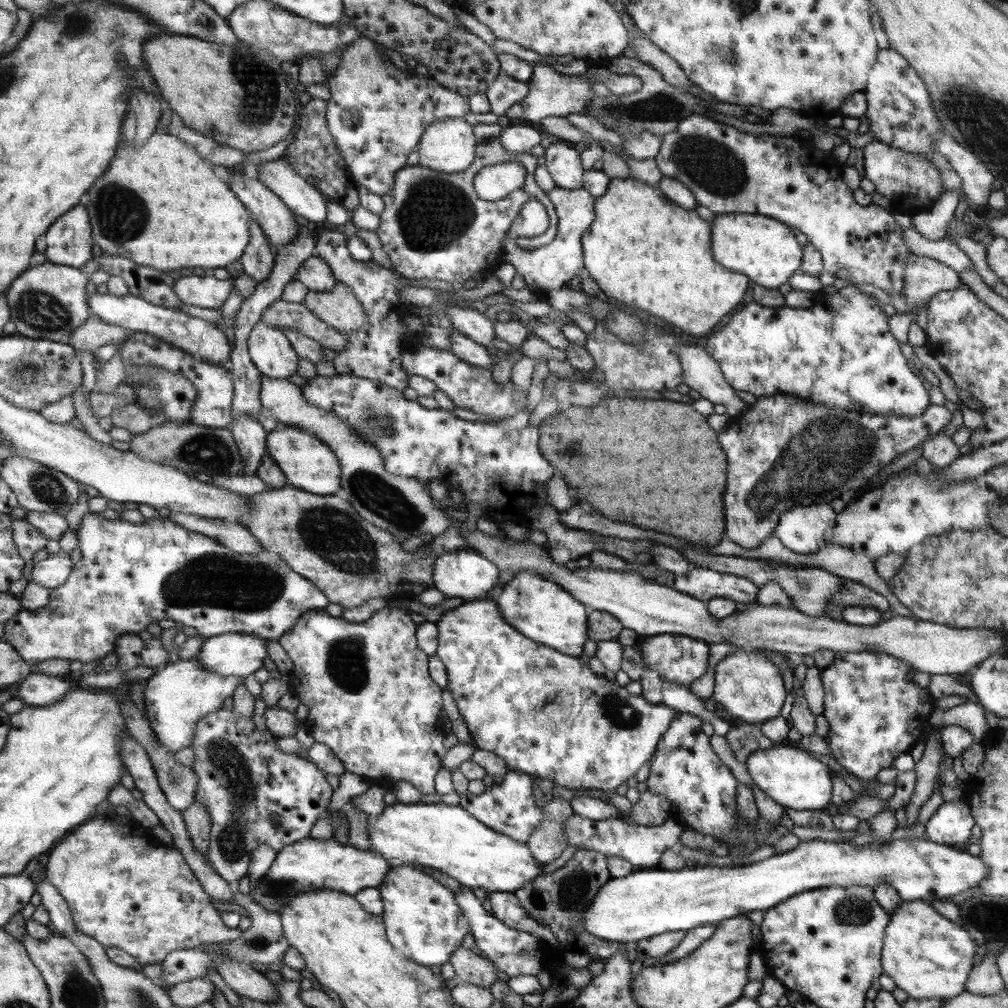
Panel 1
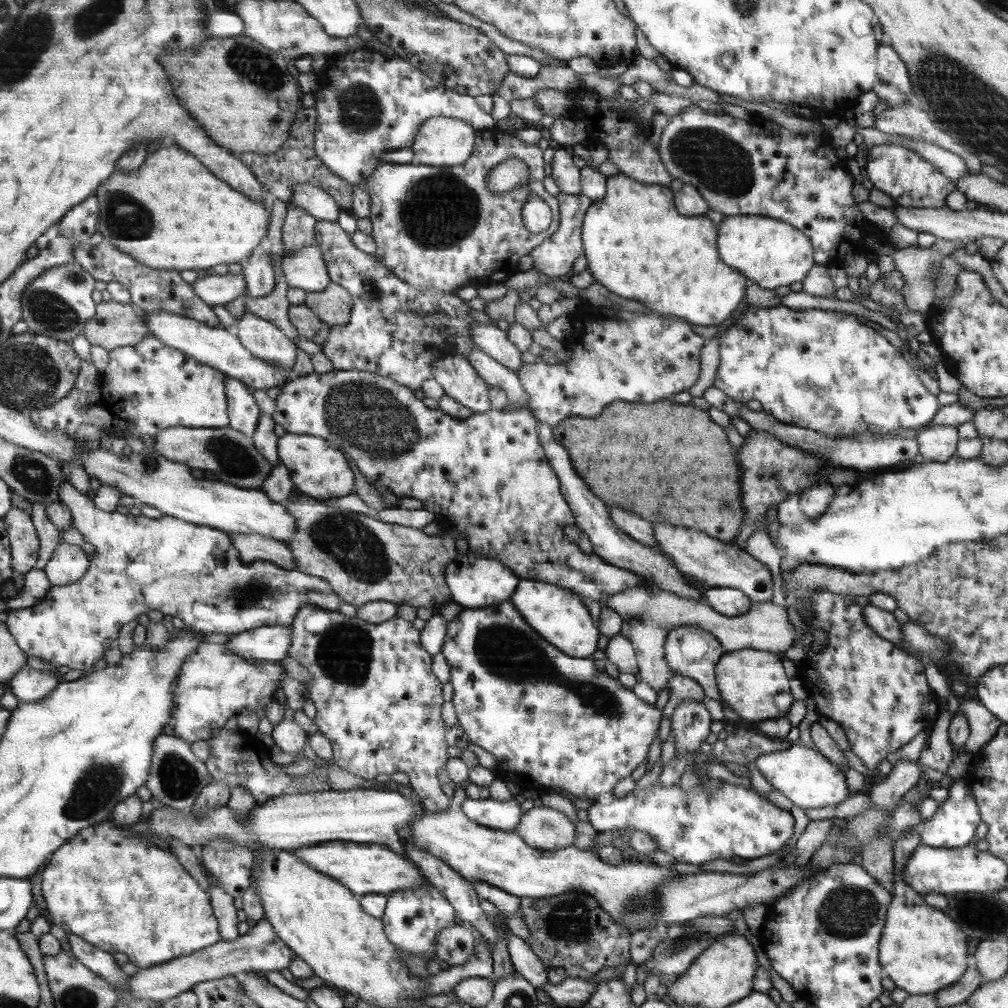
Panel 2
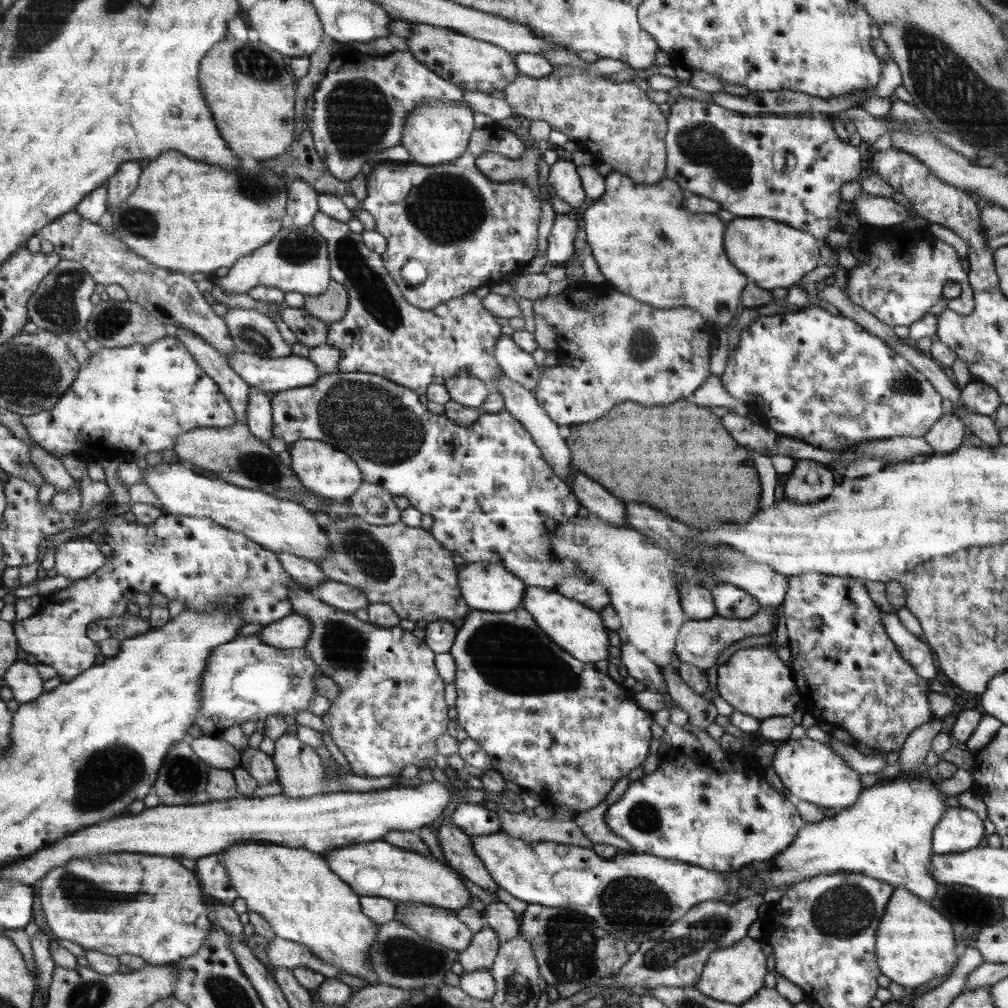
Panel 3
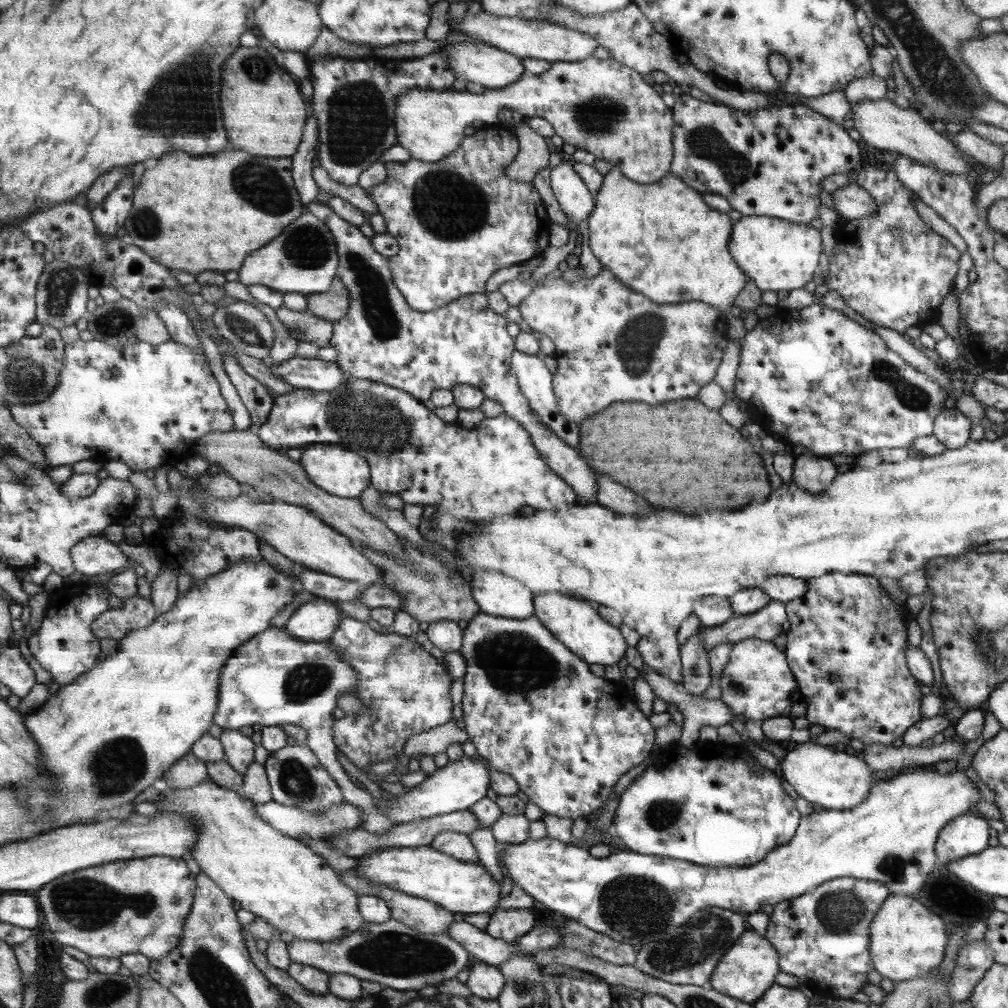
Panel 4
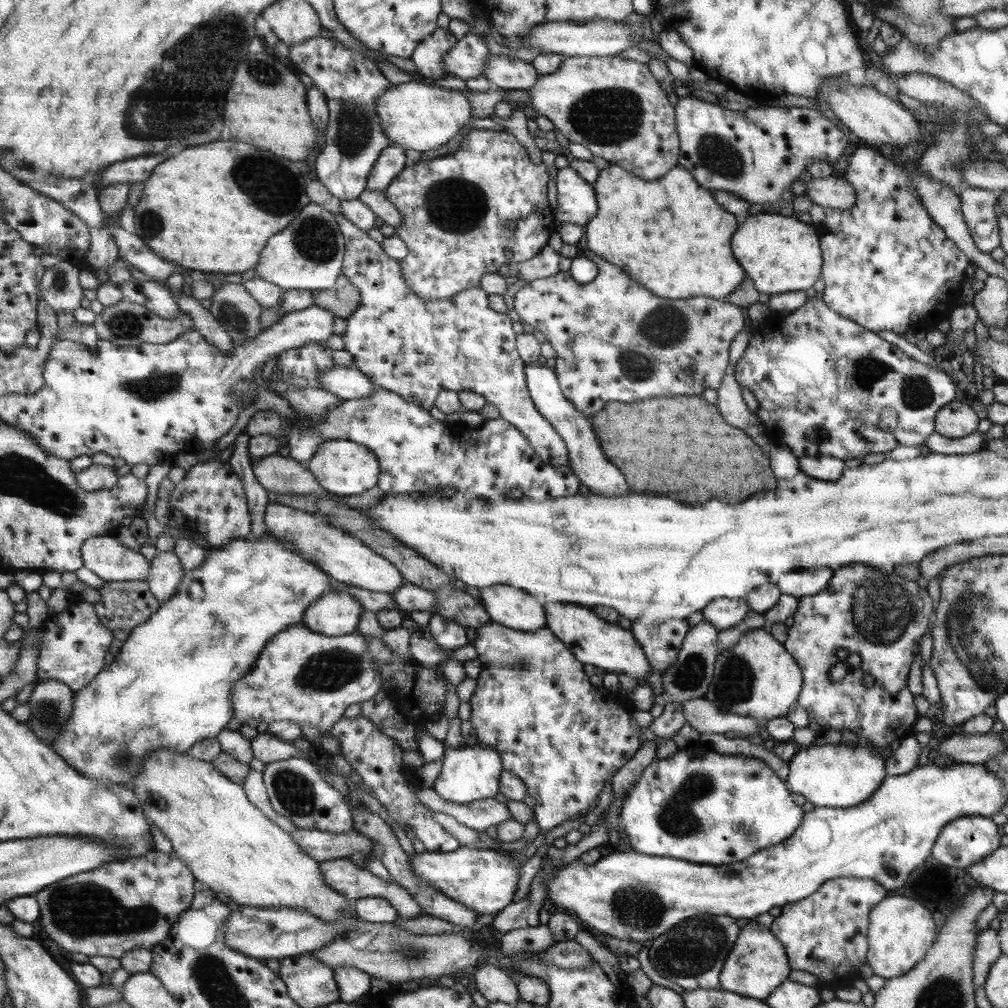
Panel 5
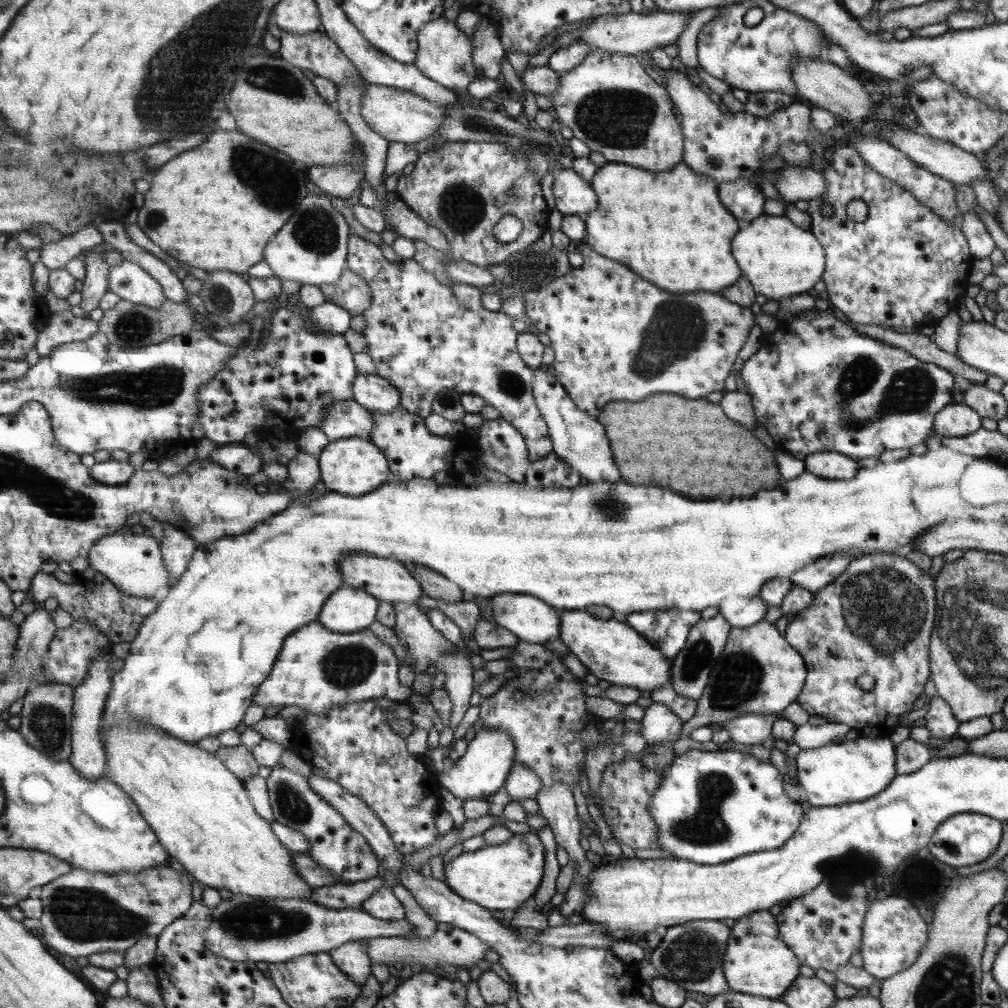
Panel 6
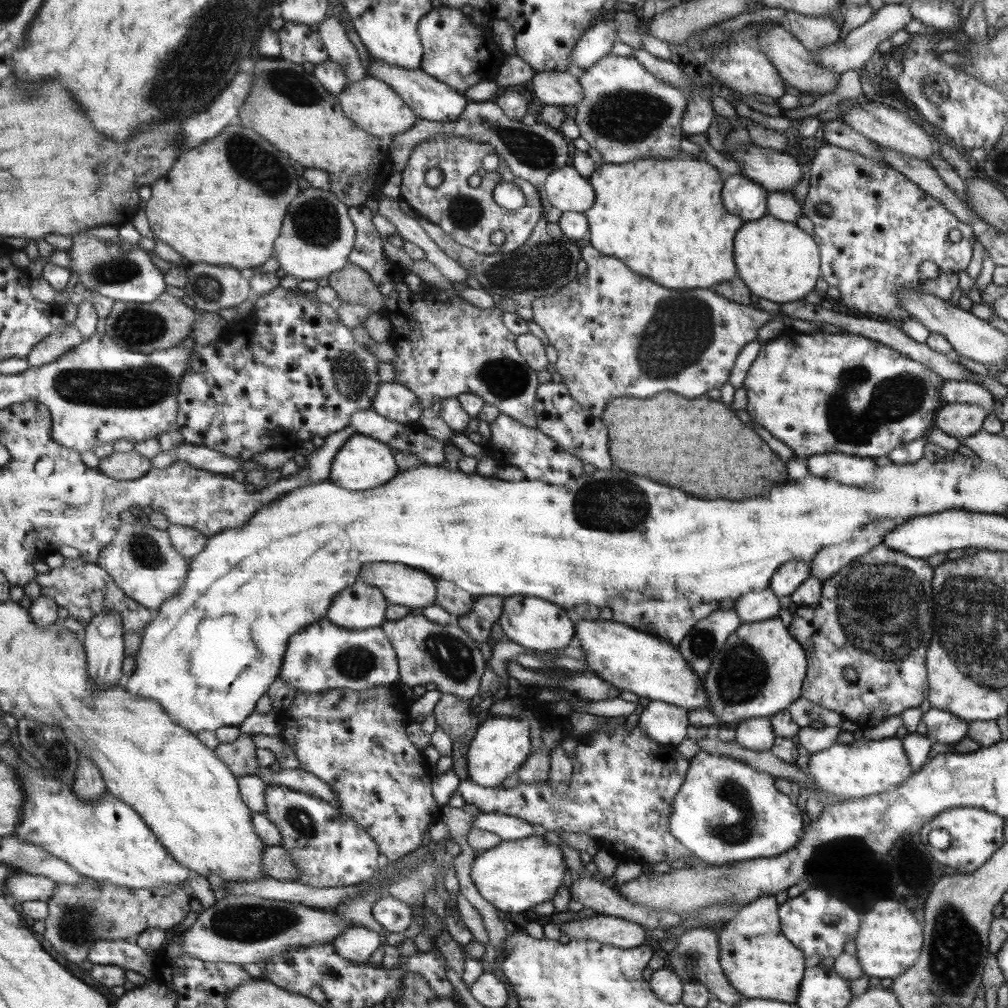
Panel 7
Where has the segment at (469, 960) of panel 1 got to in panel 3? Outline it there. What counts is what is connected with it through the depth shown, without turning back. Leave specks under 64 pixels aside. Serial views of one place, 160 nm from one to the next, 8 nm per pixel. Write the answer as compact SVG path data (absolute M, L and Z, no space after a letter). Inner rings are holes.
M395 902L395 920L420 937L431 940L455 952L461 952L470 943L469 928L459 922L454 912L431 905Z

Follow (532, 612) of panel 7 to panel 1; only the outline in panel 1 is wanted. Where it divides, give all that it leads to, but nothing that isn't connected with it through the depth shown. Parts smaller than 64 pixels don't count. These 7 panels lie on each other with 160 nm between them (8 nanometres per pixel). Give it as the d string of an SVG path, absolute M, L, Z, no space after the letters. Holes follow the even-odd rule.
M471 548L457 549L444 552L433 561L432 581L434 587L442 592L446 598L461 598L464 602L475 601L496 584L498 578L497 567L489 559L473 551Z

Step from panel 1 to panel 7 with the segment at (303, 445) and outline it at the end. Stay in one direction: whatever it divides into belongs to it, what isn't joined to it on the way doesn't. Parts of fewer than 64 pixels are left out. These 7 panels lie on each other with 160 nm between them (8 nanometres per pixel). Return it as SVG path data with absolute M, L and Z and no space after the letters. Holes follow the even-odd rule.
M352 433L332 456L328 481L345 490L361 491L384 485L397 474L395 456L385 444L369 435Z

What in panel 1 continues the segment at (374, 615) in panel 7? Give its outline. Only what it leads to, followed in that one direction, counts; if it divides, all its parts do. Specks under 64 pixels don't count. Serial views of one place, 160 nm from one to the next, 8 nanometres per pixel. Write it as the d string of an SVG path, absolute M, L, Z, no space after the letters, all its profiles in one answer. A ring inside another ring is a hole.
M223 633L202 642L197 661L203 671L219 677L245 678L263 666L265 641L253 634Z

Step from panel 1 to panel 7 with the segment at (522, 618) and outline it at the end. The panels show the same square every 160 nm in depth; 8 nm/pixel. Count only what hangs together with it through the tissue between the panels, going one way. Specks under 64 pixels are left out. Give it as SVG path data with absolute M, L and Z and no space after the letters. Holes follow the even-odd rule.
M577 620L577 634L573 638L579 642L591 673L611 684L617 691L631 692L637 697L650 701L661 701L683 710L709 711L709 698L705 695L703 681L697 679L692 667L685 663L677 647L661 639L653 638L643 631L617 622L597 620Z

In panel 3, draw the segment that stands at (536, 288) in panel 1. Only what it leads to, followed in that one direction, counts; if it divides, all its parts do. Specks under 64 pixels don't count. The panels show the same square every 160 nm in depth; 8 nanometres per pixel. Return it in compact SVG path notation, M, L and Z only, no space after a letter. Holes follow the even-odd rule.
M573 212L554 216L543 261L546 267L561 266L573 256L573 238L577 234L577 220Z

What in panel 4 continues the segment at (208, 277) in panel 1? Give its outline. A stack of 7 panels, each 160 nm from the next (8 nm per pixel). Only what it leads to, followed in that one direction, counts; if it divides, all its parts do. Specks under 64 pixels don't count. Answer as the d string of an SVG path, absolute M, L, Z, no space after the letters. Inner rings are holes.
M305 212L285 226L283 233L265 244L261 250L249 254L245 264L241 264L236 271L238 281L245 287L259 284L283 294L321 294L331 288L332 281L336 279L338 261L336 240L332 232L316 215Z

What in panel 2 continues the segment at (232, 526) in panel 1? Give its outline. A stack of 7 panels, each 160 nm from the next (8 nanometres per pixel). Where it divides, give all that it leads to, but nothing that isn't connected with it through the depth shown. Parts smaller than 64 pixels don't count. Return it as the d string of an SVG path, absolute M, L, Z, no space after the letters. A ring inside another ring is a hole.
M227 534L237 554L245 563L254 560L269 561L285 569L294 568L294 558L283 542L261 536L260 534Z

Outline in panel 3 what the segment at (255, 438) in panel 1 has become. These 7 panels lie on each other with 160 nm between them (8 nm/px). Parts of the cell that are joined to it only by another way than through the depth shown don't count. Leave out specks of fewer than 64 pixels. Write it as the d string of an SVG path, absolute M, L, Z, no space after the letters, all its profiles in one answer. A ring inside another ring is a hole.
M177 326L175 337L186 346L186 350L189 350L204 373L220 387L221 394L228 399L229 406L232 406L233 414L236 414L238 422L244 422L249 401L248 383L233 372L223 354L209 346L193 332Z

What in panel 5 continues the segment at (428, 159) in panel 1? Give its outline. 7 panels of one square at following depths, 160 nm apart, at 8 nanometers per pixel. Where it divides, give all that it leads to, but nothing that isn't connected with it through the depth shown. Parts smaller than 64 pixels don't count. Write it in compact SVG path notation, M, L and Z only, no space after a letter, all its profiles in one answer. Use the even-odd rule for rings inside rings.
M615 55L563 58L555 72L540 75L526 91L529 104L537 115L547 117L561 136L585 146L593 157L607 160L609 165L623 167L639 179L650 182L664 177L665 172L677 164L680 149L679 135L675 134L676 124L673 124L673 106L667 102L655 77L649 74L647 64L643 66L631 59L619 60ZM411 80L386 90L376 101L376 114L392 144L422 153L447 144L469 122L469 101L459 91Z

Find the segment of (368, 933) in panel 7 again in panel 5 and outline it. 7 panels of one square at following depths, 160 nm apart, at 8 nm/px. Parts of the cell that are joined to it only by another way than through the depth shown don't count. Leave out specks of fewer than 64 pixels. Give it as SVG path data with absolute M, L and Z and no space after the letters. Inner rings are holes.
M338 966L332 974L339 987L341 1002L354 1003L369 991L370 976L352 966Z

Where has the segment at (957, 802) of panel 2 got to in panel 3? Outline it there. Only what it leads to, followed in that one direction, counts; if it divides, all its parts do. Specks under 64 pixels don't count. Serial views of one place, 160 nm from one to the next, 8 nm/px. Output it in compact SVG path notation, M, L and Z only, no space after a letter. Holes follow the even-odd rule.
M961 805L947 807L932 830L932 854L960 853L983 838L983 826L975 811Z

